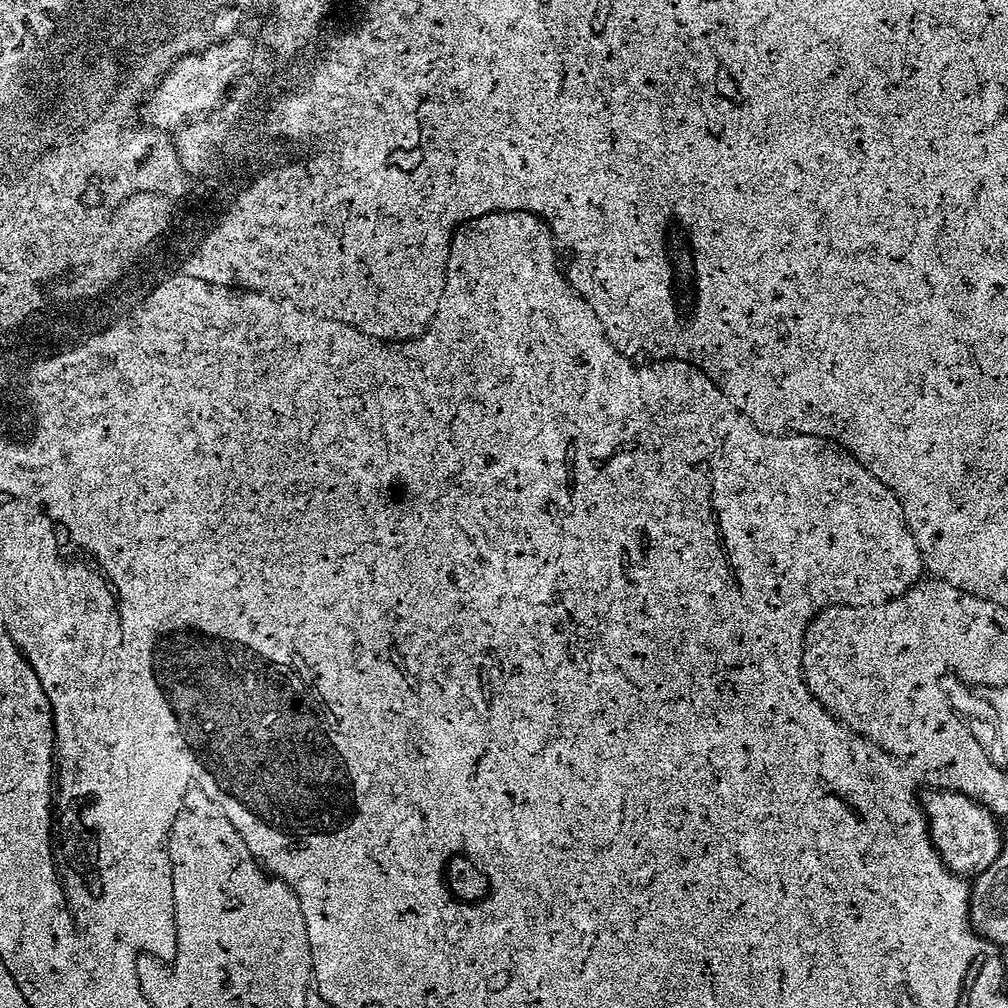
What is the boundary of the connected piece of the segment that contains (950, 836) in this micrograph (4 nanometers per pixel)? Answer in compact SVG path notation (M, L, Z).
M939 792L928 800L928 808L932 810L932 840L945 864L950 863L952 858L958 858L952 854L968 854L968 858L964 860L968 862L970 870L976 870L976 878L979 878L982 873L989 872L1000 855L1006 851L1004 836L1000 833L1001 821L978 801L958 792Z

